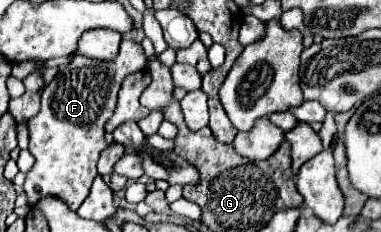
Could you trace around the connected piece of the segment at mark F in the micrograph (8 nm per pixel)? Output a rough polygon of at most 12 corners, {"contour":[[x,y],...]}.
{"contour":[[74,54],[28,120],[28,206],[78,210],[110,146],[104,124],[146,54]]}

